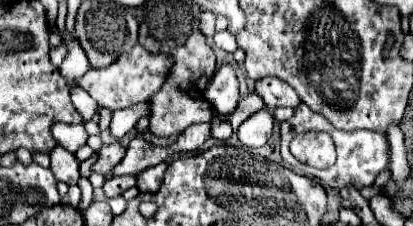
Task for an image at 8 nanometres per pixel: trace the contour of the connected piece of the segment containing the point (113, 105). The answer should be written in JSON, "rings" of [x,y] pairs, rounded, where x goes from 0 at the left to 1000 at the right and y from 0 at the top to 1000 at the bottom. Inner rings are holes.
{"rings":[[[337,195],[322,212],[312,239],[293,239],[264,301],[249,310],[215,310],[191,372],[215,407],[215,425],[240,460],[264,487],[288,487],[288,478],[312,478],[337,451],[361,442],[380,389],[400,363],[400,310],[409,310],[414,265],[404,248],[375,248],[366,230],[351,230],[351,212],[337,212]]]}

